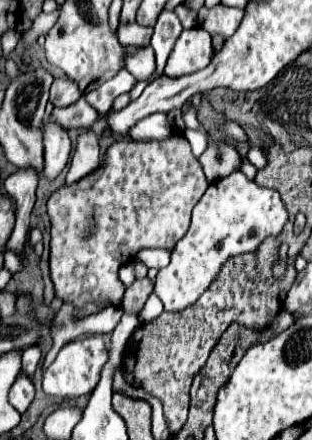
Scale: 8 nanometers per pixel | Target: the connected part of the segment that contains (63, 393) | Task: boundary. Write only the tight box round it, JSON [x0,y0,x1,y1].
[43,336,107,398]

